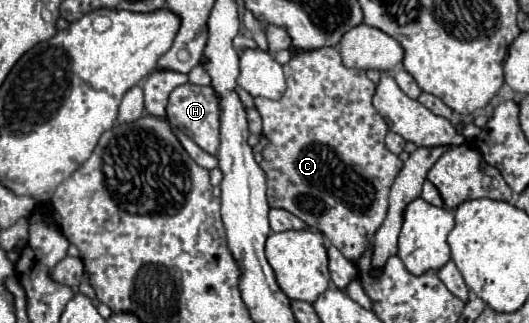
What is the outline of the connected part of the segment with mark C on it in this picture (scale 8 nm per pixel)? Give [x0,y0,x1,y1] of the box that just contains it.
[254,47,402,263]

